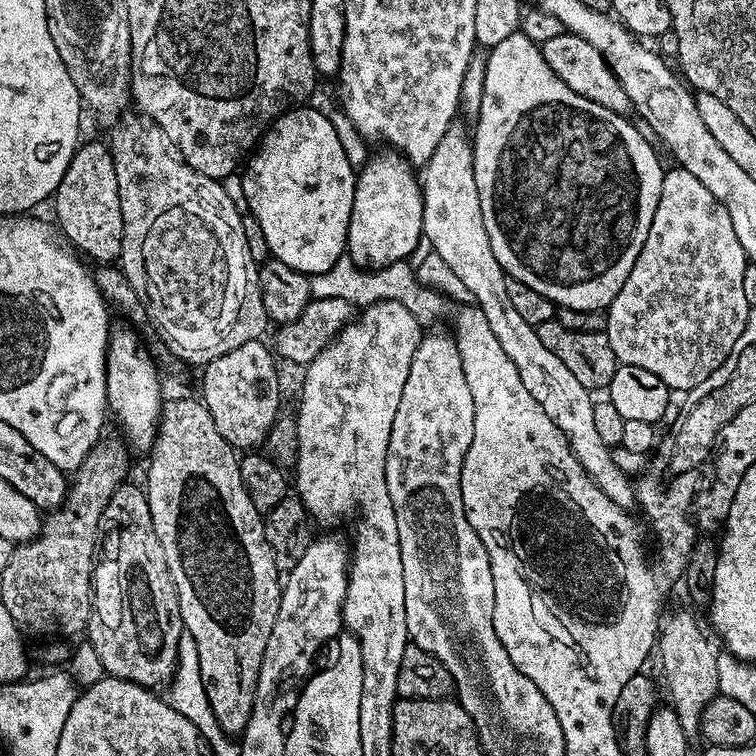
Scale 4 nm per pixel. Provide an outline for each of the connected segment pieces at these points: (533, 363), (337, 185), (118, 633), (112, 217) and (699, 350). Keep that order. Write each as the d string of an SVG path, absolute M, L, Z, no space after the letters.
M454 122L442 134L442 142L430 154L430 162L419 169L418 179L424 189L424 209L422 210L423 239L432 243L436 256L452 271L452 276L473 296L475 307L486 314L498 346L506 350L506 358L514 362L522 386L530 390L534 398L550 414L550 418L564 432L568 445L586 470L586 474L619 508L628 510L636 504L636 490L629 473L624 472L614 462L613 449L602 442L598 429L594 427L594 396L570 369L538 338L533 324L526 322L514 310L510 297L506 295L506 282L494 250L490 250L490 234L486 234L486 222L482 222L482 206L478 198L478 182L474 182L474 162L469 133L460 122Z
M308 107L289 108L268 127L247 157L242 177L248 212L262 226L269 253L311 277L345 255L358 172L338 142L329 113Z
M132 483L120 484L108 499L107 508L99 519L102 547L98 552L99 559L94 564L94 599L86 637L92 643L92 652L100 659L107 675L156 690L159 684L167 685L176 674L178 638L185 630L180 617L180 599L166 566L166 554L162 554L162 542L158 542L158 534L154 534L152 529L148 495L143 487L138 488Z
M92 140L77 147L70 166L66 166L66 174L62 174L62 182L56 187L54 203L55 223L63 239L74 246L77 253L83 254L89 261L100 260L96 262L104 266L119 261L124 223L118 198L118 178L114 174L112 153L107 143L100 141L99 144Z
M679 166L669 167L664 173L658 206L654 210L654 222L650 222L646 242L642 242L642 250L638 254L626 282L622 282L622 290L618 290L618 294L606 309L608 341L617 361L620 364L640 366L645 370L650 370L666 384L668 389L676 392L678 390L680 394L687 394L691 388L698 386L698 382L706 382L706 378L710 378L710 374L714 374L714 370L718 370L718 366L722 366L722 362L726 362L730 350L734 350L734 342L738 342L738 338L742 338L742 330L746 330L746 318L750 305L746 302L746 293L742 290L742 274L746 274L748 266L748 256L742 250L742 242L738 242L738 237L734 235L734 225L730 223L730 214L726 214L726 206L722 206L722 202L718 202L718 198L714 198L714 194L710 194L710 190L706 190L706 186L702 186L702 182L698 182L698 178L694 178L694 174L690 174L690 170Z

